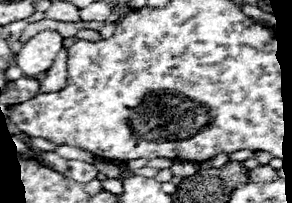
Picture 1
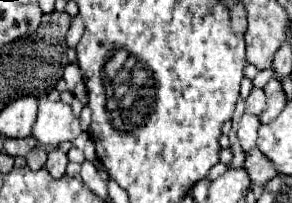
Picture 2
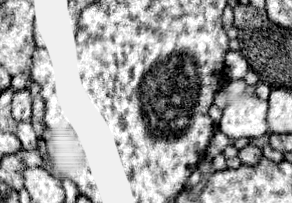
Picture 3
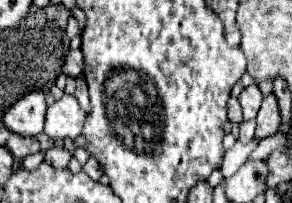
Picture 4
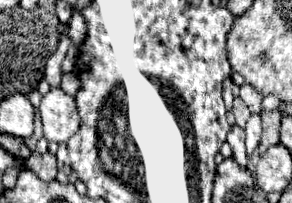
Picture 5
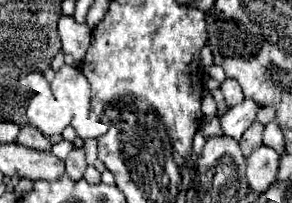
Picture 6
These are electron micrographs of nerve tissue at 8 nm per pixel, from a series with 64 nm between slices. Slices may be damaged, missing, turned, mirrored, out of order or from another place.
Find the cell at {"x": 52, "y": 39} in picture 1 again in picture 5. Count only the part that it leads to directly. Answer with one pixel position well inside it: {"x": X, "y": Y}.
{"x": 274, "y": 174}

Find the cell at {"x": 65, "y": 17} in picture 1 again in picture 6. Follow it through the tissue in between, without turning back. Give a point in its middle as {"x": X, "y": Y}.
{"x": 291, "y": 167}

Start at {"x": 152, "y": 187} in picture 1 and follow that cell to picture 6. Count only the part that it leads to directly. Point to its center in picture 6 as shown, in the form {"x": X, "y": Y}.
{"x": 71, "y": 89}

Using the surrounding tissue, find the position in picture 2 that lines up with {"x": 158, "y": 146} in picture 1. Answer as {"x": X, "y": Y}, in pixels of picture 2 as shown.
{"x": 100, "y": 98}

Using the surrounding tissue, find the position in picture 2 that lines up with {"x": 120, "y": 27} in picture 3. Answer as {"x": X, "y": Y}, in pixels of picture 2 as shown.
{"x": 184, "y": 31}

